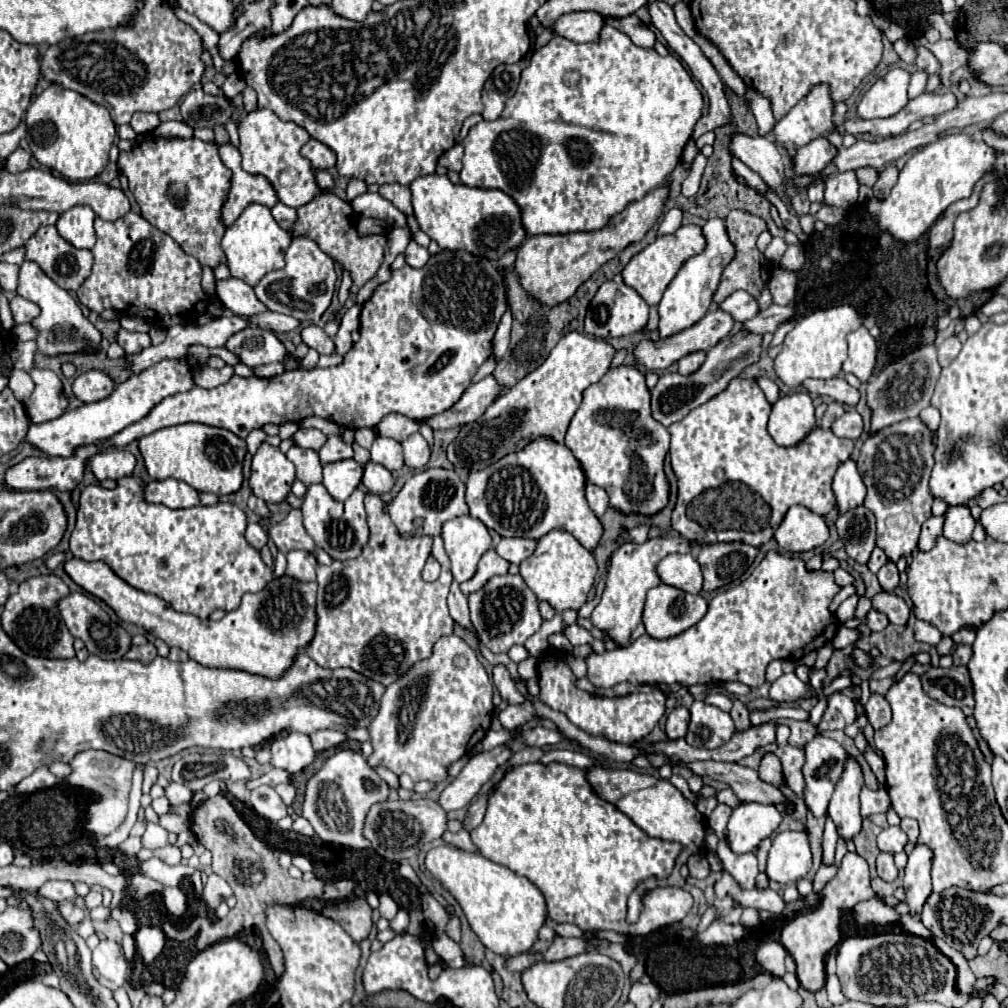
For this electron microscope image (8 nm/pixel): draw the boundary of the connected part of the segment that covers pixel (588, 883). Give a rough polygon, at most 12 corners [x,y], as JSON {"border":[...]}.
{"border":[[523,764],[471,830],[529,878],[549,918],[647,936],[627,898],[667,878],[677,842],[647,836],[585,772]]}

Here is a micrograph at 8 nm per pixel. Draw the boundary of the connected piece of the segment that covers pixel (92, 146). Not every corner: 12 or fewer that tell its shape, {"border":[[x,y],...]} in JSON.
{"border":[[51,84],[27,110],[33,156],[69,180],[109,162],[105,106]]}

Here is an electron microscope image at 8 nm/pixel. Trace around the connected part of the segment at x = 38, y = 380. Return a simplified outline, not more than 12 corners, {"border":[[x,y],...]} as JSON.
{"border":[[33,368],[35,390],[25,404],[29,422],[59,418],[67,408],[61,380]]}

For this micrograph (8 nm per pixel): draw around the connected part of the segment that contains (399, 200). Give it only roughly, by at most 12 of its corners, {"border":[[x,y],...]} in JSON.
{"border":[[383,184],[379,194],[405,216],[413,214],[411,192],[401,184]]}

